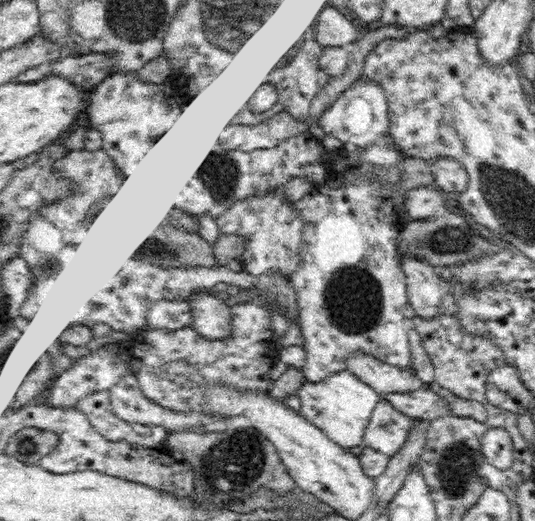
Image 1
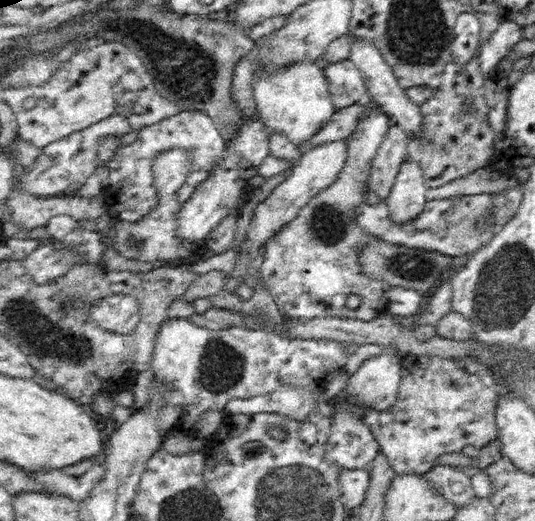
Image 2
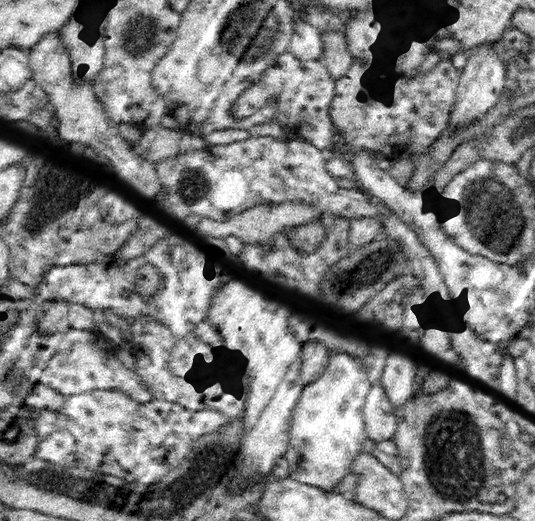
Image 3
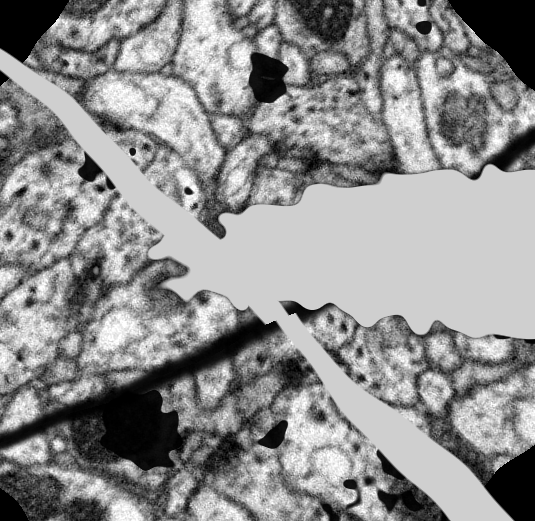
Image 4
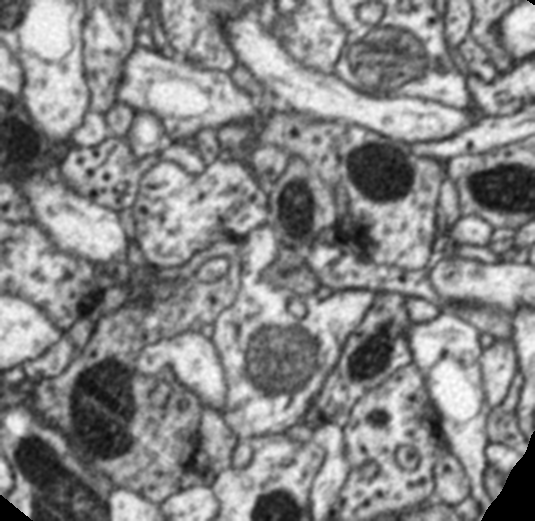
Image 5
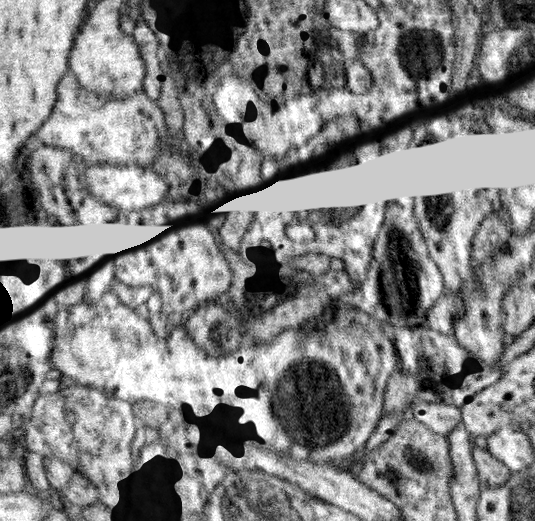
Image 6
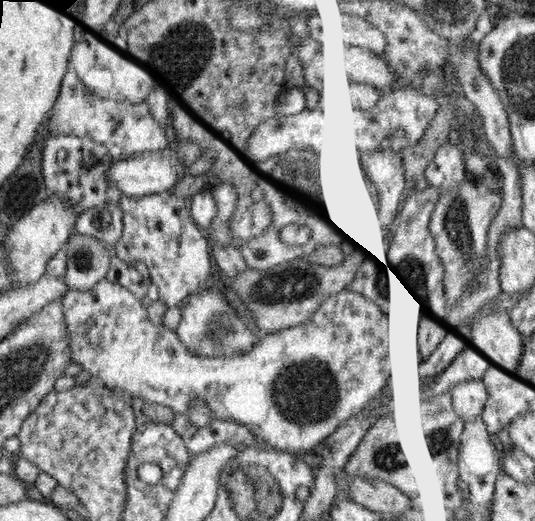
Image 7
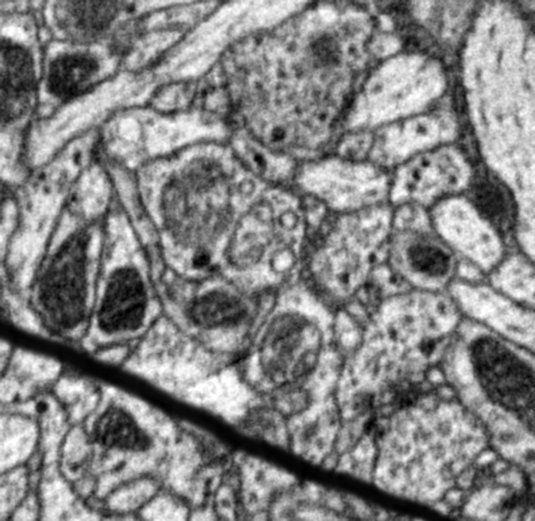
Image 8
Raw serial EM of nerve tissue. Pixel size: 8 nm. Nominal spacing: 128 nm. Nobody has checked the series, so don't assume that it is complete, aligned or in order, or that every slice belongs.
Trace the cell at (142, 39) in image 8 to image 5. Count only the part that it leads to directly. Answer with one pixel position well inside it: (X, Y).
(195, 507)

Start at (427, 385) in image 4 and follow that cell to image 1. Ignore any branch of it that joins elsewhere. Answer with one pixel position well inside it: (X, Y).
(331, 30)

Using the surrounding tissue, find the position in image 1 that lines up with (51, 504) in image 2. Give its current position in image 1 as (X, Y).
(7, 54)

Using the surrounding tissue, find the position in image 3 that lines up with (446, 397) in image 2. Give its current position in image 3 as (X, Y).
(416, 112)

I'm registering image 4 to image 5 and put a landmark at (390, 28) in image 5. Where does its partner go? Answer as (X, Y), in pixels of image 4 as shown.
(494, 117)

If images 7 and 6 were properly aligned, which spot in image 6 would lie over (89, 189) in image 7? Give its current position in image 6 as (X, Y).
(102, 194)

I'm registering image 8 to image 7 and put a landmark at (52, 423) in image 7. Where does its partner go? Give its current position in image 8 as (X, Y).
(460, 436)

